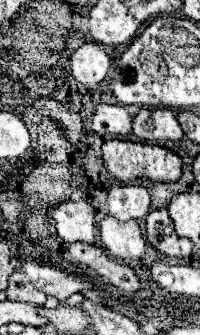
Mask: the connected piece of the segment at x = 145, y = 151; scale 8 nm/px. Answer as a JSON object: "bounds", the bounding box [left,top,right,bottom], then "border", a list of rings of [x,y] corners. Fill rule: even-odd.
{"bounds":[102,139,182,183],"border":[[[110,139],[102,143],[102,159],[106,169],[122,183],[130,183],[140,177],[148,177],[152,181],[178,181],[182,175],[182,159],[166,147],[142,141],[118,141]]]}

